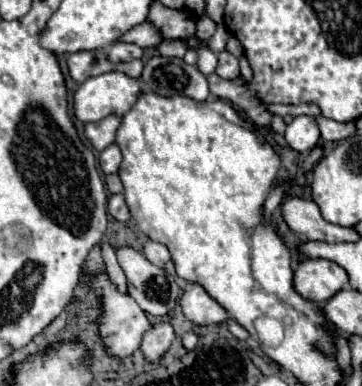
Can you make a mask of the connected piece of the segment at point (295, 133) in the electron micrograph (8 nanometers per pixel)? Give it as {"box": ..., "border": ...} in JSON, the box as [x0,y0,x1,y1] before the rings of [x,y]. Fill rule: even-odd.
{"box":[286,116,320,152],"border":[[[296,116],[286,128],[286,142],[296,152],[312,150],[320,140],[318,122],[314,116]]]}

